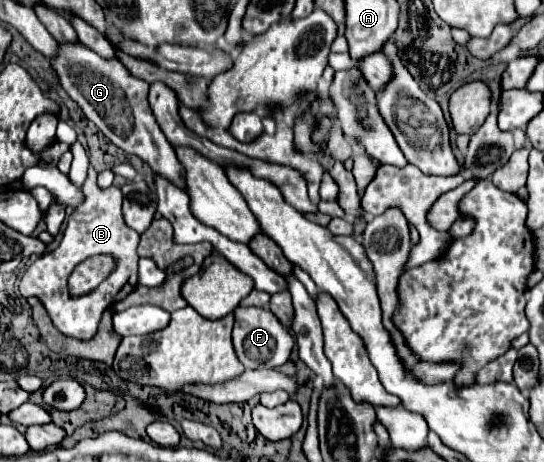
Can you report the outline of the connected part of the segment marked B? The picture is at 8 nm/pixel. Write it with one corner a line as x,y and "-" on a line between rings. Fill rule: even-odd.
89,167
87,179
81,185
85,193
85,203
81,203
69,217
67,229
63,233
61,243
57,245
55,251
45,253
39,257
23,275
19,283
19,291
23,297
39,297
41,303
45,305
53,325
67,337
75,339
91,339
97,333
97,325
101,321
101,315
107,307
111,307
115,301
127,297
135,287
137,287
137,243
139,243
139,233
127,227
123,221
121,213
121,203
123,203
123,193
117,187
109,187
105,191
99,191
97,187
97,172
93,167
-
91,255
113,255
115,259
115,269
111,275
91,293
73,297
67,291
67,279
71,271
85,261

